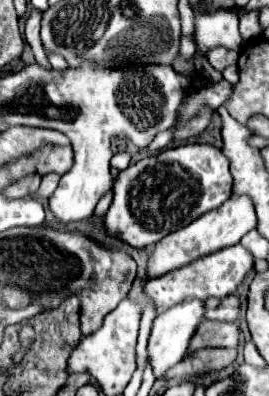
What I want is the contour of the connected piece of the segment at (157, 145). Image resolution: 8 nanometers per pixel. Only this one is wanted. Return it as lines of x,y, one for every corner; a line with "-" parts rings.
167,130
167,132
161,132
159,136
155,136
155,140
147,146
147,150
149,152
161,152
169,142
171,142
173,138
171,138
171,130

